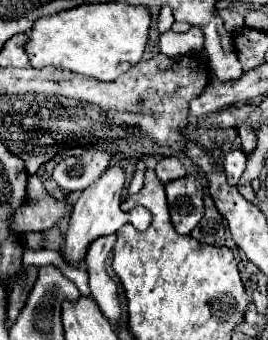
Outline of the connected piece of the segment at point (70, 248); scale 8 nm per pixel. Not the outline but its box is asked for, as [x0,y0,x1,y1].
[61,166,152,266]

